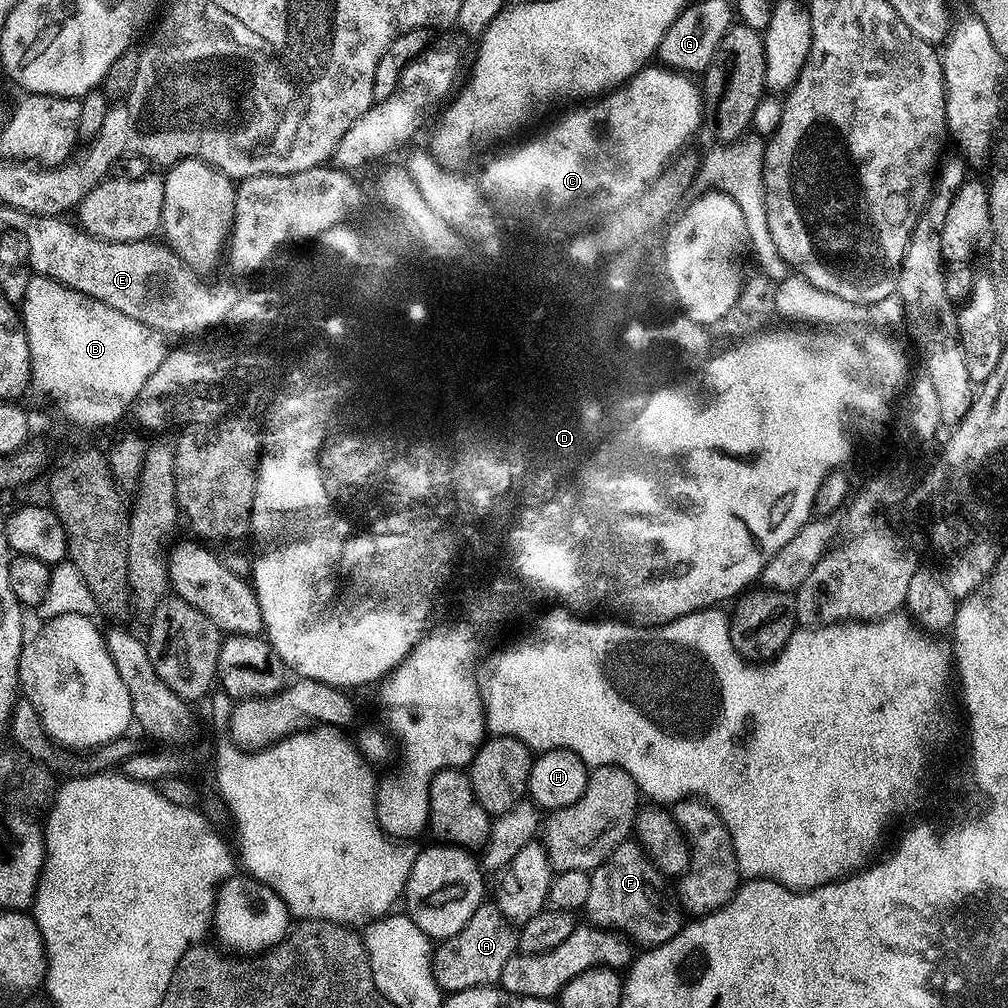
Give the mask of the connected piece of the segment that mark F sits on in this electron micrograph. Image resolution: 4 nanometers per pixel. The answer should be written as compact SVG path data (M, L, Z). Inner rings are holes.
M639 843L619 844L590 873L590 894L583 906L583 911L588 912L587 923L598 928L615 930L633 945L641 944L639 947L644 950L670 942L670 938L674 938L674 934L678 934L684 927L686 920L673 897L672 900L668 897L664 883L665 877L648 859Z

